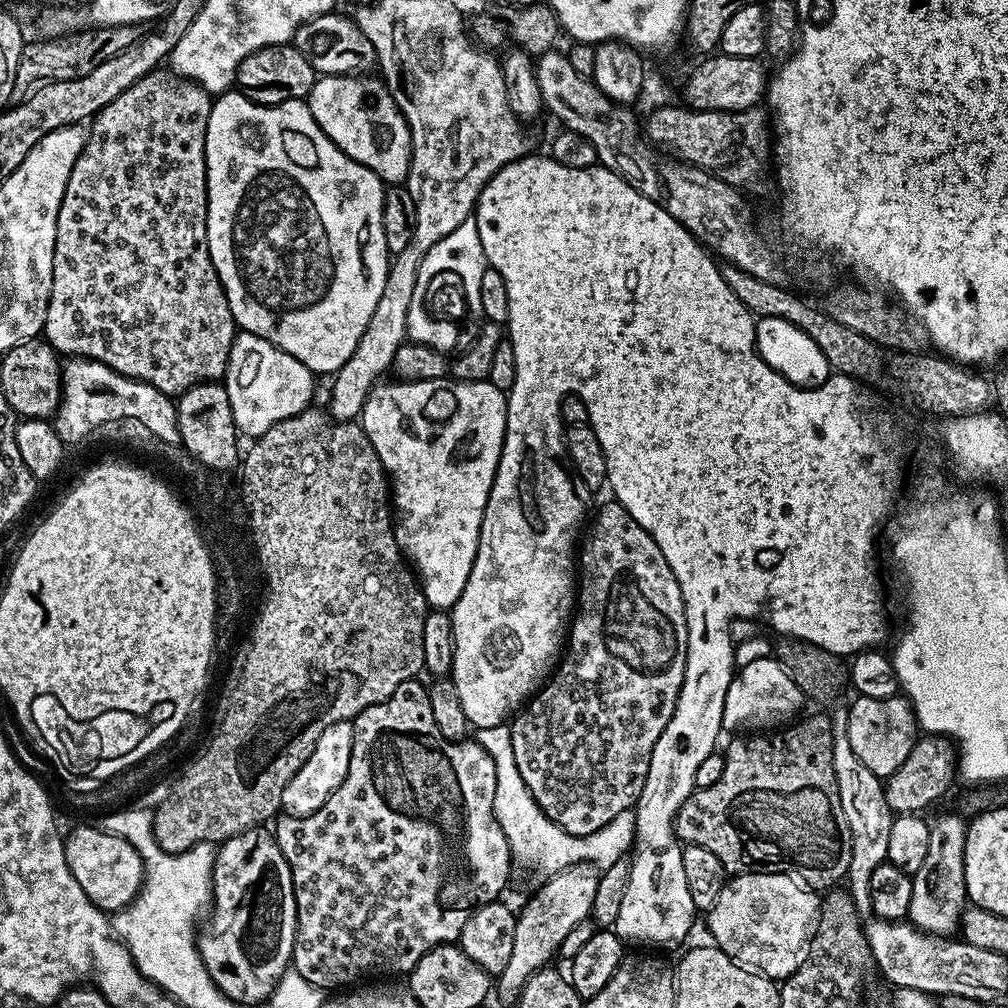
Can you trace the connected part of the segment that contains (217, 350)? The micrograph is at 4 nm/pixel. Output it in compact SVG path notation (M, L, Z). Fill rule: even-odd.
M157 70L146 74L130 90L118 94L110 106L106 106L94 118L96 125L91 125L88 141L84 143L82 154L78 162L74 162L74 170L70 170L70 182L66 186L66 194L62 198L62 206L58 210L58 222L56 223L56 241L54 242L54 278L50 286L50 302L46 310L46 322L44 323L43 339L47 340L57 353L64 358L83 358L85 360L97 360L106 366L110 366L118 374L128 377L129 380L139 380L141 384L148 384L157 392L165 392L170 398L179 397L180 393L186 389L192 388L196 384L207 384L216 382L223 377L225 370L228 369L228 359L230 358L230 346L234 342L238 331L236 319L230 314L230 302L226 302L226 294L218 274L214 270L214 262L210 258L208 249L208 167L206 166L206 126L210 122L210 110L212 109L213 97L205 88L200 87L192 80L185 80L175 74L169 74L167 71Z

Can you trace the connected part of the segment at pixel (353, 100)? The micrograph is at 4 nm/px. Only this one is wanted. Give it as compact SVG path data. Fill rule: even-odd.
M372 74L320 76L306 103L318 126L350 159L378 174L385 185L407 181L412 157L410 130L383 79Z

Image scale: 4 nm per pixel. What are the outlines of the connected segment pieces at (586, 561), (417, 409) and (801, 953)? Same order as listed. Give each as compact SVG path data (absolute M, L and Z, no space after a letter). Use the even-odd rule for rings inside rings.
M609 502L597 510L596 521L593 522L588 537L583 537L582 546L583 542L584 549L581 547L578 552L578 603L570 621L566 651L544 687L515 713L510 724L514 742L514 762L518 766L518 774L522 774L522 782L526 782L526 790L530 790L534 802L538 802L538 806L555 824L575 836L585 836L594 834L594 830L602 830L606 822L610 822L617 814L622 814L622 810L635 805L646 782L646 774L650 770L650 754L654 750L654 742L658 742L662 730L666 730L666 722L670 722L674 714L674 706L682 690L688 653L688 627L682 590L674 578L674 570L670 570L666 558L662 558L662 550L658 550L658 542L654 542L651 534L642 530L642 526L638 526L638 522L630 518L630 514L622 505Z
M443 378L384 383L377 383L366 398L362 427L388 474L396 511L396 544L407 563L418 573L420 590L429 609L450 610L458 598L462 598L466 578L470 578L474 566L482 514L504 445L508 402L505 393L499 392L494 385L474 380Z
M753 870L733 875L718 894L714 907L707 909L711 943L731 956L738 964L767 976L773 982L783 982L793 976L808 957L808 944L816 932L823 904L821 895L797 877L786 872Z

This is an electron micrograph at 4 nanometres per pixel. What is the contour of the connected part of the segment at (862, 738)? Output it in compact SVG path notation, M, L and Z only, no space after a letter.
M897 694L886 698L866 698L857 695L856 701L848 708L848 737L850 746L854 746L854 754L862 758L862 766L866 766L875 776L887 778L910 758L910 750L918 739L918 725L912 705L903 695Z

